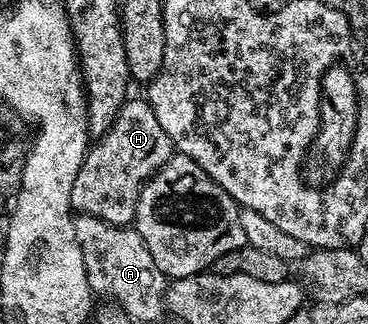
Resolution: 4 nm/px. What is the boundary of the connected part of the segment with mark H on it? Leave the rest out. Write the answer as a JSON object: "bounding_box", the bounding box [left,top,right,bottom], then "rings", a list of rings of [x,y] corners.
{"bounding_box":[72,97,172,227],"rings":[[[143,97],[128,98],[111,119],[104,135],[98,136],[87,148],[81,169],[77,169],[77,177],[73,177],[72,212],[97,217],[118,227],[134,224],[141,189],[172,154],[169,133],[161,129],[161,121],[157,121],[151,104]]]}

